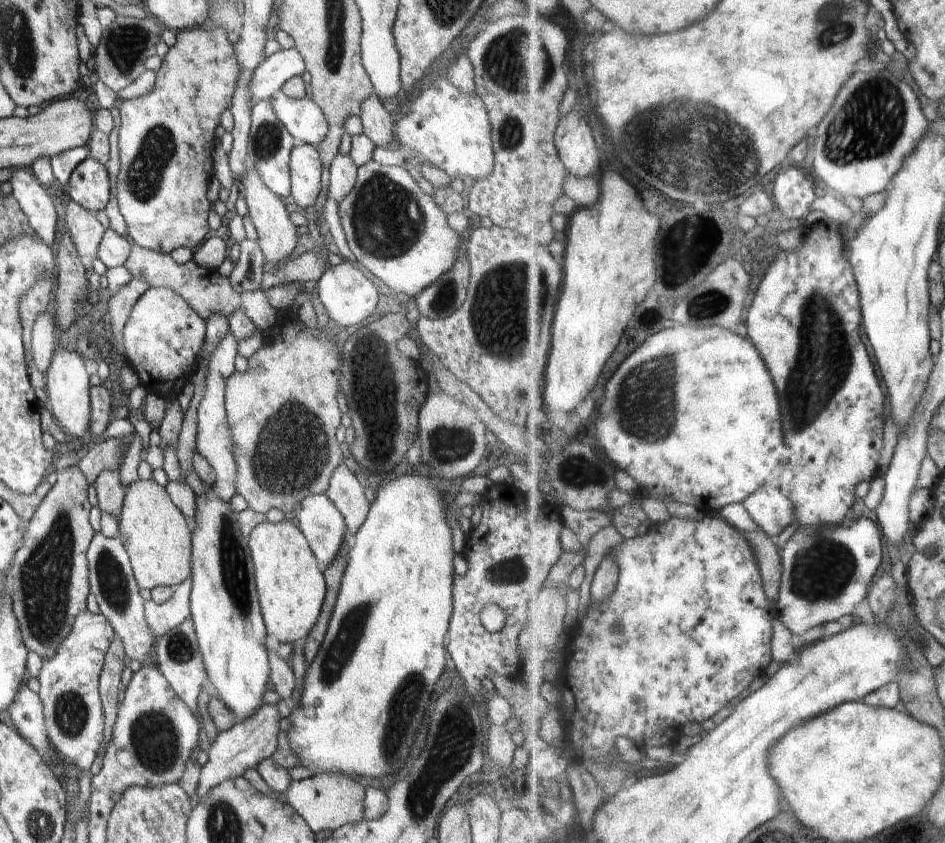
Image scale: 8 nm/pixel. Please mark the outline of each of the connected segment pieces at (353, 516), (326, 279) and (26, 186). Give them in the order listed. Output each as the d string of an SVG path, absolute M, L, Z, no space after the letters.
M342 462L334 469L325 493L342 514L350 536L354 536L366 520L369 503L364 493L366 482L349 467Z
M344 260L339 265L327 268L313 285L318 288L319 299L335 326L354 326L378 309L378 286L351 261Z
M23 168L11 169L11 176L8 182L12 186L11 195L18 200L22 212L26 215L30 226L34 229L34 232L40 236L42 242L49 245L55 244L57 242L57 232L56 232L56 222L61 221L61 214L57 211L59 208L54 206L54 202L48 192L42 188L42 184L35 176L30 176L26 170Z

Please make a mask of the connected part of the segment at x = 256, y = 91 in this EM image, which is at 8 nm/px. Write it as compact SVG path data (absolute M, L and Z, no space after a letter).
M296 47L288 50L281 48L278 52L267 56L254 70L254 76L250 80L252 104L273 97L280 92L287 80L301 76L304 72L304 60L302 54L298 54Z

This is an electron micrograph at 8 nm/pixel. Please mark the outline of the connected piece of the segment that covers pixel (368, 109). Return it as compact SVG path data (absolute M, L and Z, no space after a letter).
M374 93L368 96L360 106L360 118L364 132L375 147L393 149L397 147L394 137L394 126L392 118Z

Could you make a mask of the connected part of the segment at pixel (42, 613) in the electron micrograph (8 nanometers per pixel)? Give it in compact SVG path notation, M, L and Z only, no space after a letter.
M78 466L57 472L56 483L26 523L23 545L16 551L7 574L22 642L28 652L36 652L42 660L50 660L58 652L62 640L72 632L76 616L88 611L86 598L91 588L87 550L95 533L88 518L92 508L88 486Z

